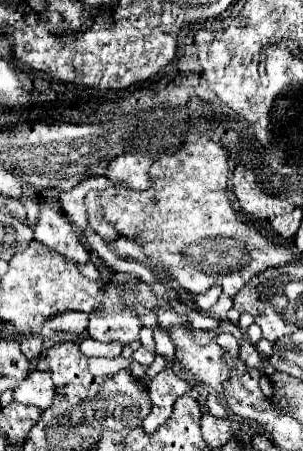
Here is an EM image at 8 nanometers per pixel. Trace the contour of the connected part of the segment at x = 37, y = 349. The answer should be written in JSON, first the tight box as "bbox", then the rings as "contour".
{"bbox":[21,334,43,360],"contour":[[[27,334],[21,338],[21,350],[23,354],[33,360],[33,358],[39,358],[41,356],[41,350],[43,350],[43,338],[39,334]]]}

